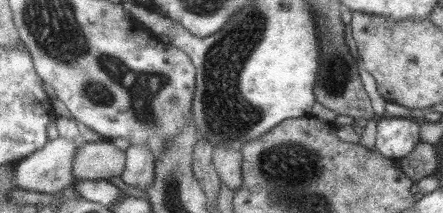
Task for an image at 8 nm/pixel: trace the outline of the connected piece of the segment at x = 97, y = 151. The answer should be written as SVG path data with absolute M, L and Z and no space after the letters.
M110 140L82 141L74 157L73 175L76 179L108 180L123 173L126 159L126 151Z

